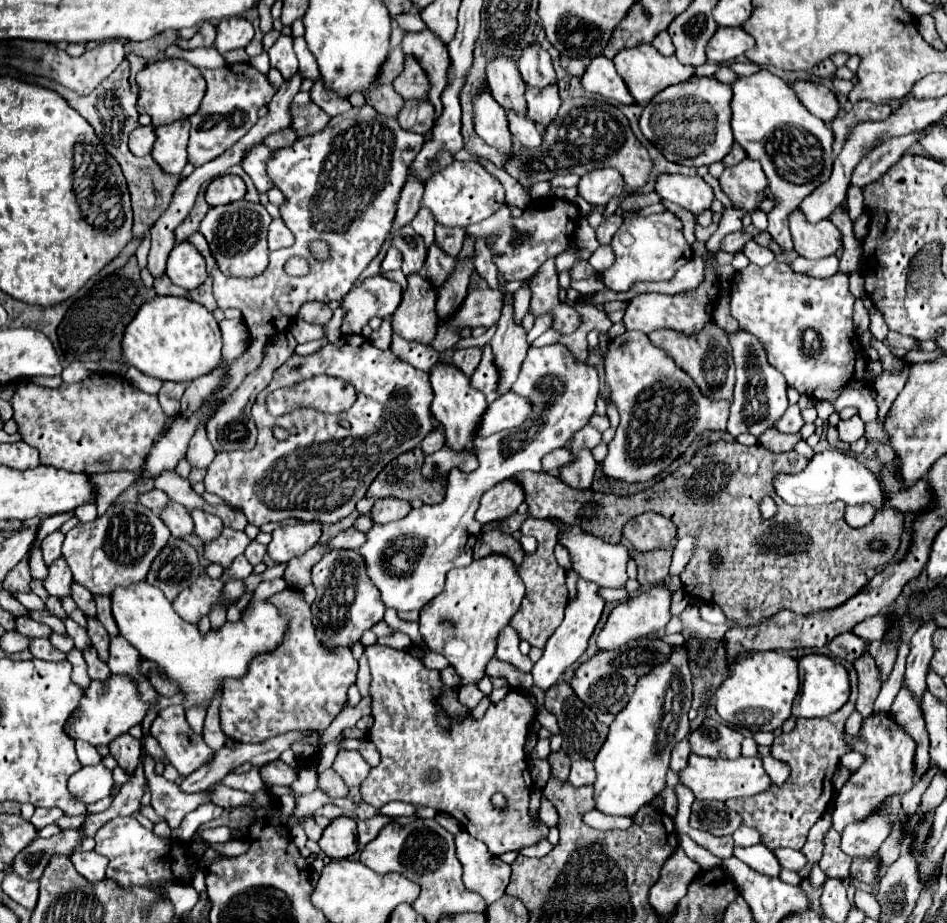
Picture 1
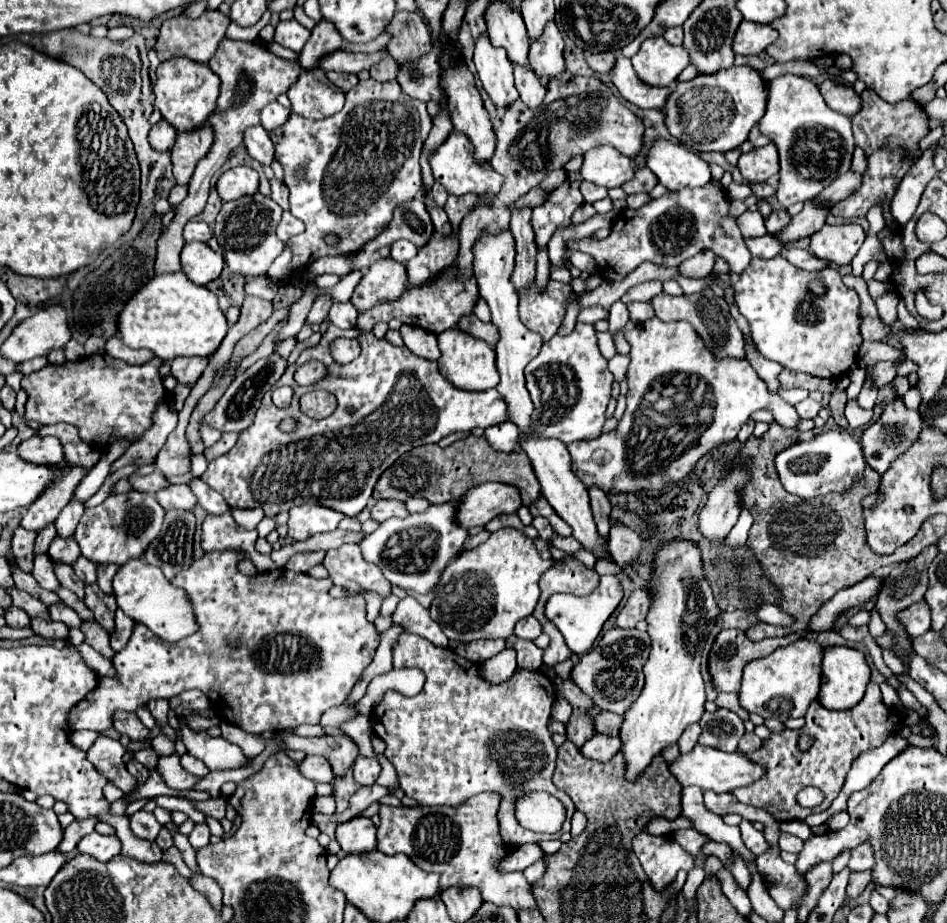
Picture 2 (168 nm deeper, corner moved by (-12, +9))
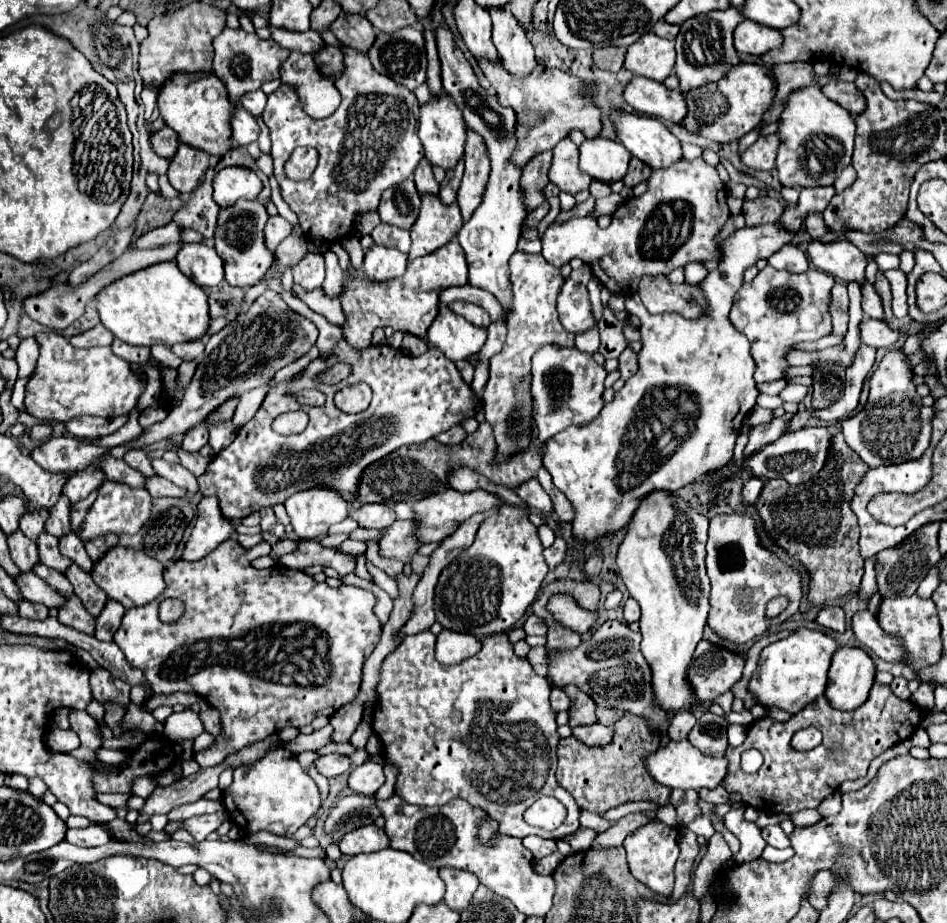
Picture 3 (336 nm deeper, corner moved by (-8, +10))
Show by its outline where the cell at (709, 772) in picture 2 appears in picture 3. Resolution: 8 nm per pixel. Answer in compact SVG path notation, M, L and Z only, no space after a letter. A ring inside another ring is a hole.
M681 740L681 742L669 742L669 746L663 746L659 748L655 754L651 754L647 758L647 770L649 774L659 782L659 784L665 784L665 786L671 786L671 788L717 788L721 782L723 782L723 776L727 774L727 766L729 766L729 760L727 758L711 758L711 756L705 756L701 754L689 740Z

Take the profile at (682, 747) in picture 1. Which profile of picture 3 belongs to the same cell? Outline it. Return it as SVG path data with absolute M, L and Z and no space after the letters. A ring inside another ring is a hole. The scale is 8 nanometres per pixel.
M679 712L679 716L671 718L671 726L669 726L669 738L679 742L685 740L687 734L691 732L691 728L695 726L697 718L693 712Z

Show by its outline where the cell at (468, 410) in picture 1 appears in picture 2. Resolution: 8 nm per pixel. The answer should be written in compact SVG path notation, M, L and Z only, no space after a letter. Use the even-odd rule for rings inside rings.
M459 327L447 329L447 333L437 335L439 343L439 371L443 377L447 377L455 387L465 391L485 391L491 387L497 387L499 373L495 367L495 351L487 345L487 341L479 341L471 337L469 333L461 333Z

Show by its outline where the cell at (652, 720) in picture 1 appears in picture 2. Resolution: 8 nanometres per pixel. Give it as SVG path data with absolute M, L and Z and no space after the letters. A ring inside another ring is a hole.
M673 539L657 545L647 591L653 601L645 619L651 637L649 659L643 665L645 687L623 715L625 723L619 733L627 759L627 779L631 781L641 775L663 747L675 743L685 727L699 721L705 713L707 697L701 675L701 655L717 617L723 613L705 575L701 547L693 541Z

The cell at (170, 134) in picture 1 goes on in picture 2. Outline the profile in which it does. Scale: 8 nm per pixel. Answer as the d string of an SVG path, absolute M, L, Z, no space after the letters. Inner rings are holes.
M211 127L177 135L177 141L171 149L173 175L177 179L177 185L189 185L195 165L209 153L211 145L213 145Z

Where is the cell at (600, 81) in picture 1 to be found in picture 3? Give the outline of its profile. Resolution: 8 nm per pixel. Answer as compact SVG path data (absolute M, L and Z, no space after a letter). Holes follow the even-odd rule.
M633 76L623 90L623 98L639 114L665 118L675 124L681 124L687 114L681 92L669 90L665 84L649 78Z

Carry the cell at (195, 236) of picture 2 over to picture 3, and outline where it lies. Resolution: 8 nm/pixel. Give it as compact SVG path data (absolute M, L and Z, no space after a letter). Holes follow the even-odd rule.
M171 222L167 226L161 226L161 228L155 228L147 234L143 234L135 242L135 248L159 248L159 246L165 246L165 244L181 242L181 234L183 234L183 228L175 222Z

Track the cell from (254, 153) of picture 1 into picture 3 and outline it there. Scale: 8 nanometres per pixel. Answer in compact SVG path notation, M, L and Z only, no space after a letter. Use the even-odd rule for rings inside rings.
M243 108L233 116L231 128L233 128L233 140L239 146L249 146L251 142L257 142L259 134L261 134L261 128L259 128L257 120Z

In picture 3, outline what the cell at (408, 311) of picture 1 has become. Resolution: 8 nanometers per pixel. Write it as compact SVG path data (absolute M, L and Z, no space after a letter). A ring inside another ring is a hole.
M421 196L421 212L411 228L409 260L427 256L449 244L463 226L457 204L445 206L437 196Z

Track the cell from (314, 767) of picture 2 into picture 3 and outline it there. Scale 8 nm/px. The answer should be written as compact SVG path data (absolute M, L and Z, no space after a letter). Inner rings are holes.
M327 754L327 756L319 756L315 760L315 768L319 774L323 774L325 778L333 778L339 776L343 772L349 770L349 758L343 754Z

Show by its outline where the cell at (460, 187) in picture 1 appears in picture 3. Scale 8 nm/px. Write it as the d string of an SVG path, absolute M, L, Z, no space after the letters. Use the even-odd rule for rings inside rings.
M447 94L431 98L425 106L421 106L419 140L425 148L425 158L429 160L431 166L439 166L443 170L453 170L457 166L465 146L465 120L455 102Z

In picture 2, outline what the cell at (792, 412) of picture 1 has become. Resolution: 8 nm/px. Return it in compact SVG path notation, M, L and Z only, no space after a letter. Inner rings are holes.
M779 389L779 395L781 395L789 405L797 405L797 403L803 401L805 397L809 397L809 391L805 391L805 389Z

